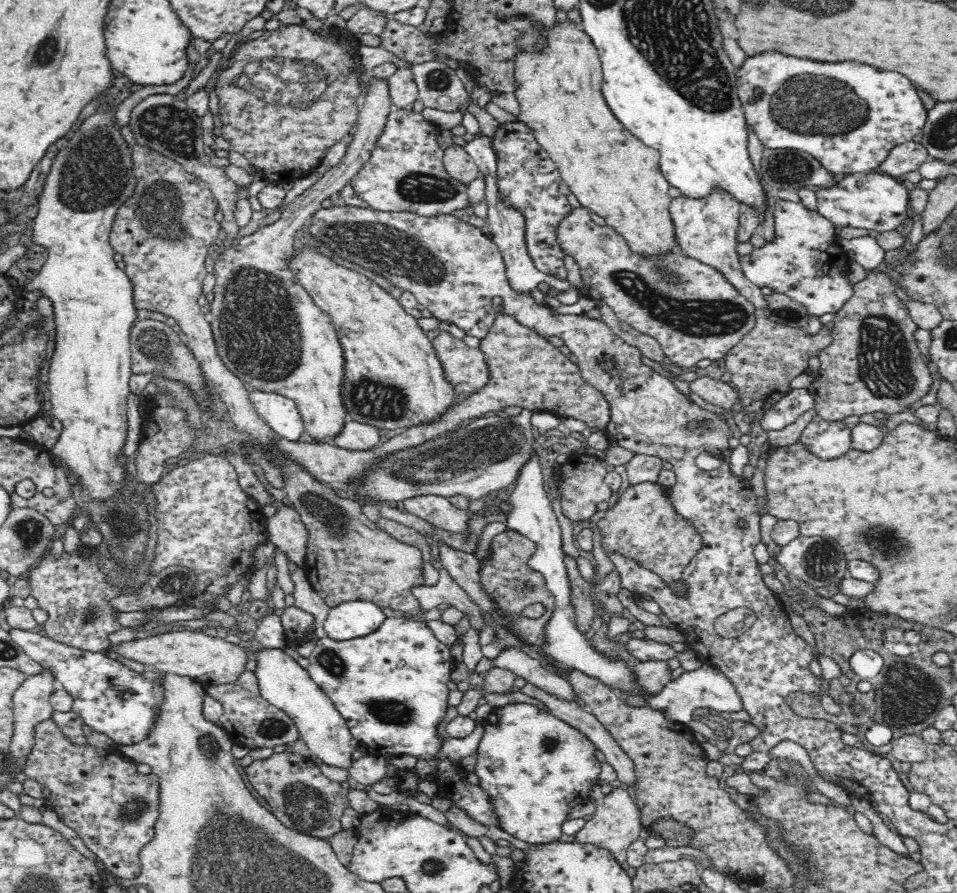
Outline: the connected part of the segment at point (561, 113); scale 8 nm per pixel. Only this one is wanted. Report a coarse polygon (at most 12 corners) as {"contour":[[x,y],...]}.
{"contour":[[566,19],[514,57],[518,123],[644,257],[681,252],[659,150]]}

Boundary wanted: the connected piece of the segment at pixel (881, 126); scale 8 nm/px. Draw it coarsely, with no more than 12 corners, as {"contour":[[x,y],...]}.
{"contour":[[762,51],[735,73],[765,148],[878,168],[927,110],[906,76]]}

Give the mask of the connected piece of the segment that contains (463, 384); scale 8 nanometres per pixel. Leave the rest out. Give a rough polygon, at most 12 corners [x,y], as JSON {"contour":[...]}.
{"contour":[[436,331],[431,344],[458,394],[490,380],[485,355]]}

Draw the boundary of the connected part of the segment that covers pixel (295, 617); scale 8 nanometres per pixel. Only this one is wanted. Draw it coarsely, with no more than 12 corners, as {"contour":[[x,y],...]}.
{"contour":[[293,605],[279,617],[286,646],[316,640],[312,614]]}

